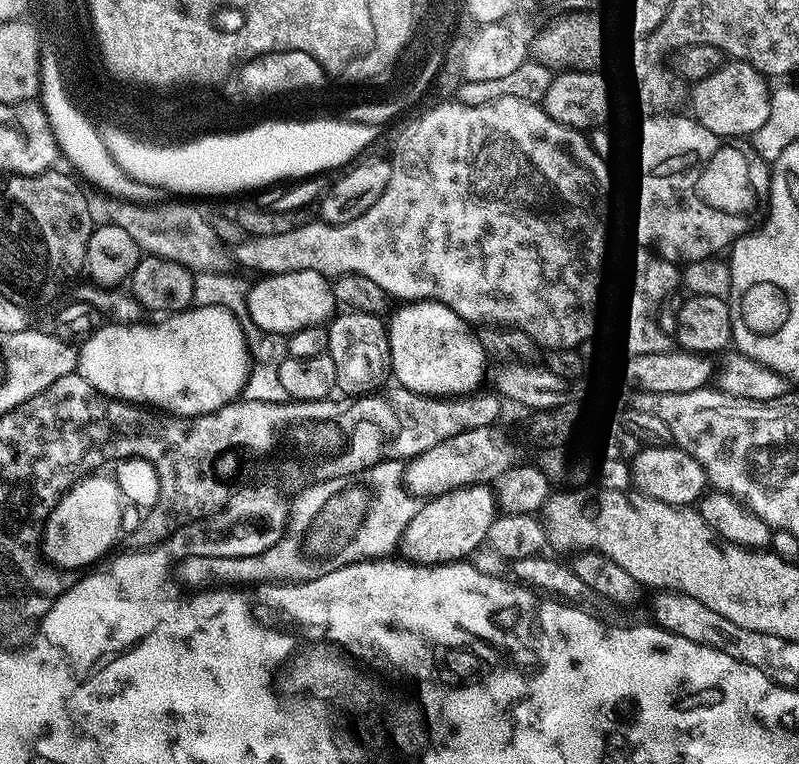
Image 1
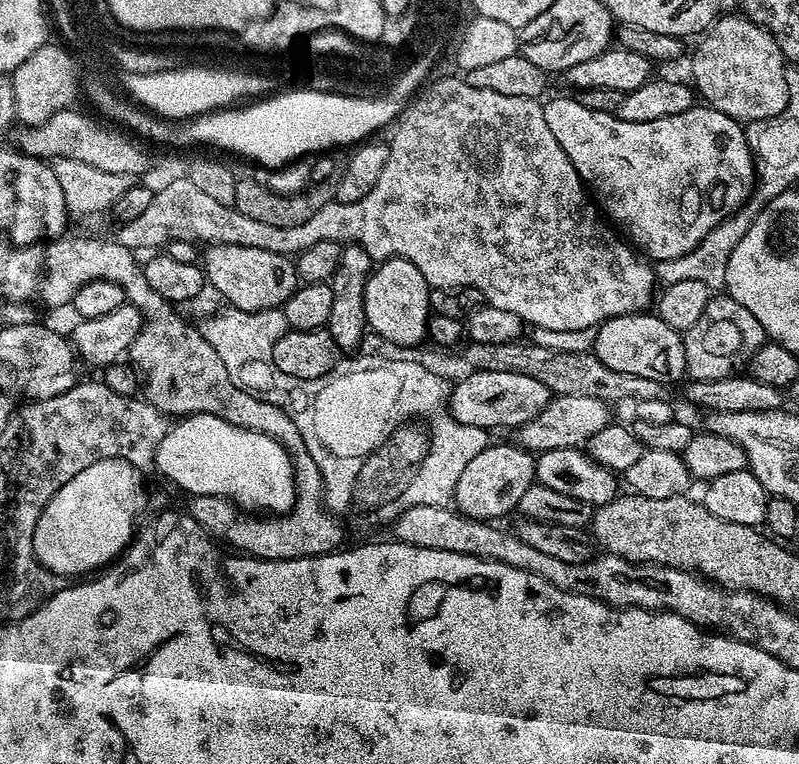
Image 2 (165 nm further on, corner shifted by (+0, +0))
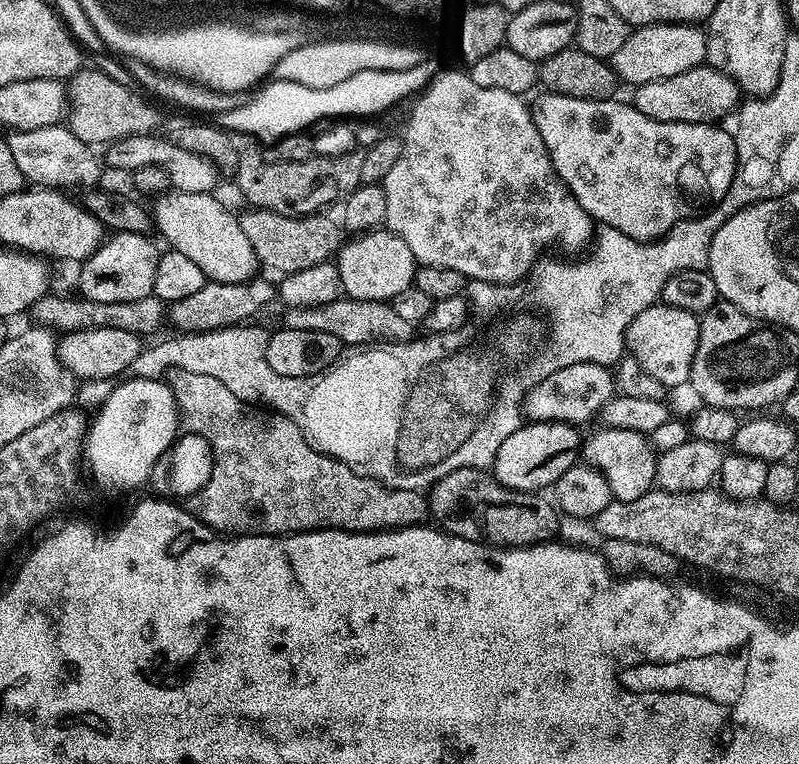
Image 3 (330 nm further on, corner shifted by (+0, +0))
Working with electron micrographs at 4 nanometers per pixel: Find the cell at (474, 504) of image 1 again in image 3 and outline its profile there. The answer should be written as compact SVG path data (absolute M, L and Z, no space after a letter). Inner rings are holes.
M537 420L535 422L521 423L518 430L514 430L514 434L510 434L510 438L506 438L506 442L502 442L502 446L498 446L498 454L494 458L492 467L490 469L491 475L495 476L497 482L507 488L513 488L514 490L522 490L523 492L540 492L541 490L551 489L553 484L558 482L558 478L562 478L562 474L566 474L566 470L570 470L570 466L574 466L578 463L578 457L582 452L582 436L579 436L577 429L570 424L561 424L559 422L553 422L550 420Z

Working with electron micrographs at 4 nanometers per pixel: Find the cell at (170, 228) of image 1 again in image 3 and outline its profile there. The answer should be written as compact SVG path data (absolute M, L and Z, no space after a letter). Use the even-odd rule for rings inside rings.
M55 124L42 130L9 131L6 139L10 146L10 154L14 154L14 162L18 162L18 170L22 170L29 185L57 190L87 190L101 183L102 164L98 156L92 153L95 151L80 141L66 126Z

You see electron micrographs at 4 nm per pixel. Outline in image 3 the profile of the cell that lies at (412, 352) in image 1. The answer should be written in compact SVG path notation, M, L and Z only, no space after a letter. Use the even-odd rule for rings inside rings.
M381 226L370 232L353 235L349 242L341 243L334 263L340 275L343 295L350 299L380 300L391 302L403 291L413 287L413 279L418 267L410 246L398 238L398 234Z

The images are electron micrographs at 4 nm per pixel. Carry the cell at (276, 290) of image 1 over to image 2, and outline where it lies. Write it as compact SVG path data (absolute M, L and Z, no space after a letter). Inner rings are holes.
M210 244L203 249L202 267L210 288L218 295L229 300L231 307L238 312L271 312L279 309L294 294L298 287L295 263L282 254L274 254L270 250L258 250L252 246L230 246L229 244Z

